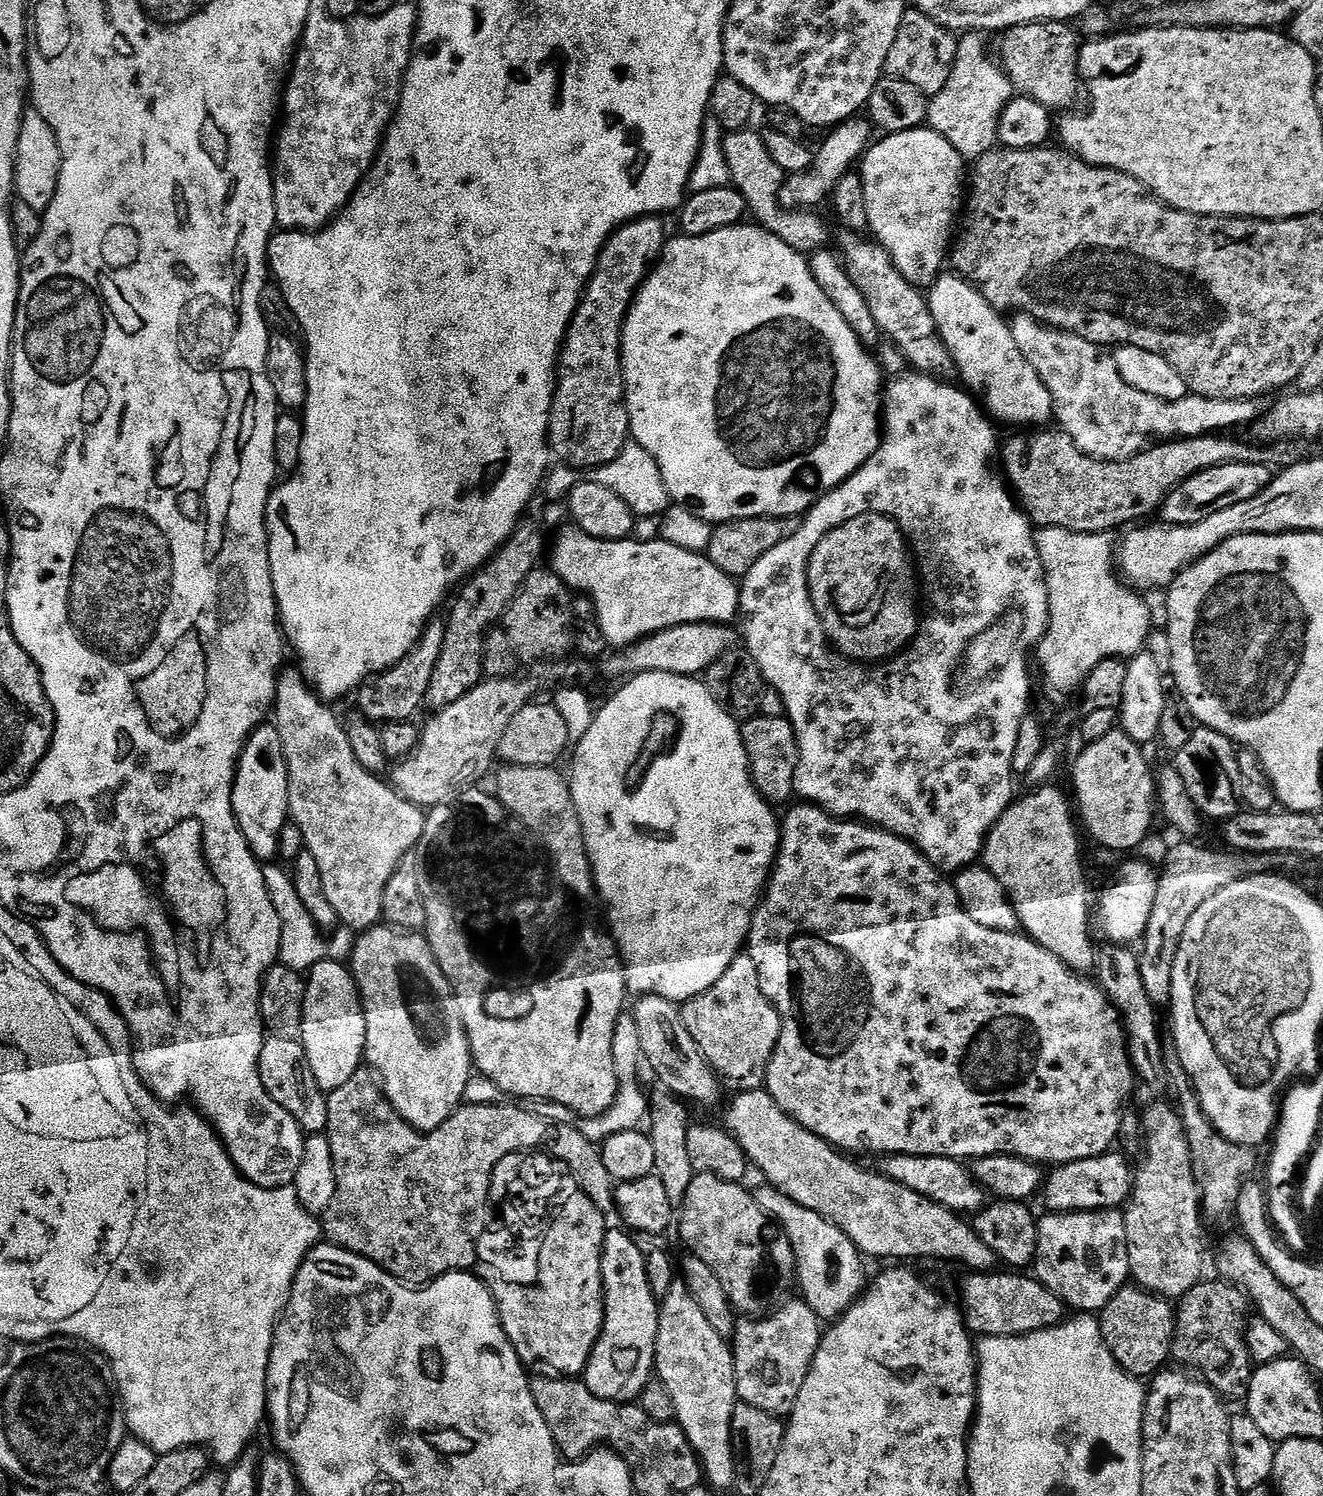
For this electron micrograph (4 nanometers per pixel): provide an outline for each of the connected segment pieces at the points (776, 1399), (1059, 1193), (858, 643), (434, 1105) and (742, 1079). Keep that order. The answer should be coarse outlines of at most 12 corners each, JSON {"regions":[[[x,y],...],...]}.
{"regions":[[[803,1299],[741,1323],[737,1394],[788,1408],[820,1349]],[[1113,1150],[1061,1164],[1042,1184],[1049,1213],[1123,1209],[1133,1165]],[[895,520],[827,532],[808,560],[825,637],[887,662],[917,635],[918,572]],[[418,982],[366,984],[364,1060],[417,1132],[474,1077],[468,1037]],[[751,959],[678,1015],[725,1081],[765,1083],[782,1025]]]}

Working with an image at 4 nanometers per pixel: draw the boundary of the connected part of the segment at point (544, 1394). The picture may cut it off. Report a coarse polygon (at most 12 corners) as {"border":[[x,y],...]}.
{"border":[[531,1377],[570,1462],[610,1440],[656,1444],[639,1404],[600,1400],[583,1381]]}

